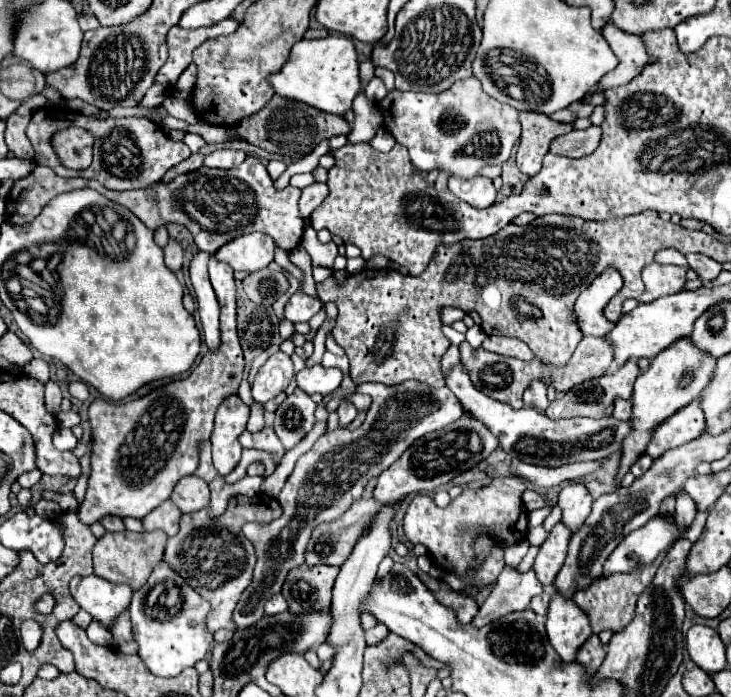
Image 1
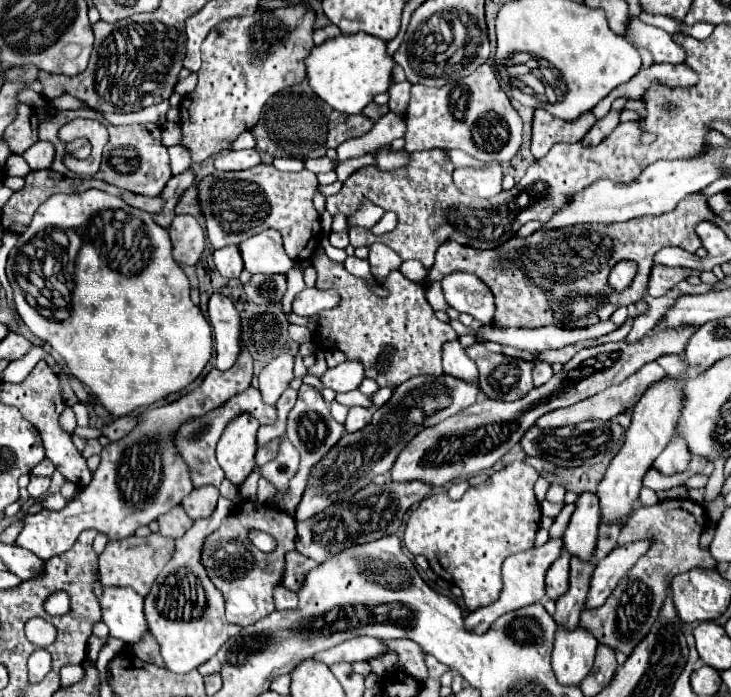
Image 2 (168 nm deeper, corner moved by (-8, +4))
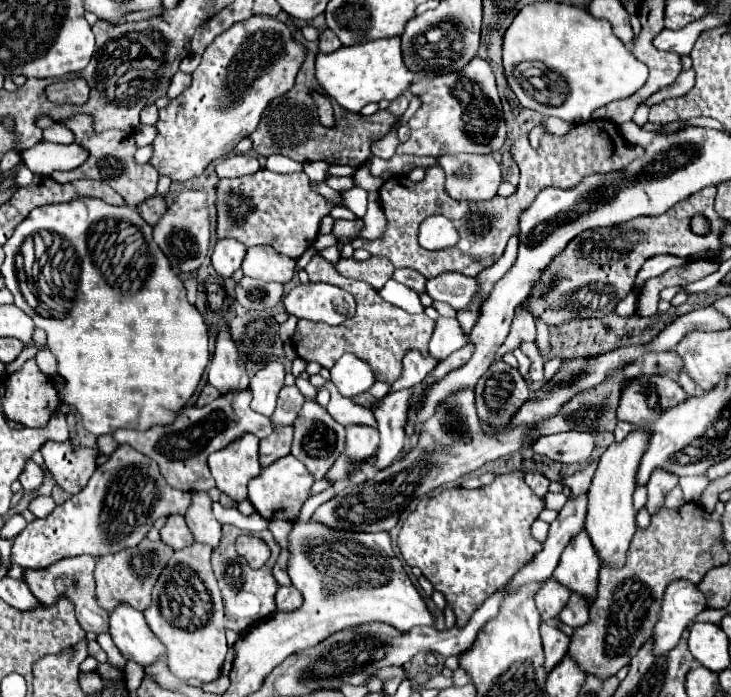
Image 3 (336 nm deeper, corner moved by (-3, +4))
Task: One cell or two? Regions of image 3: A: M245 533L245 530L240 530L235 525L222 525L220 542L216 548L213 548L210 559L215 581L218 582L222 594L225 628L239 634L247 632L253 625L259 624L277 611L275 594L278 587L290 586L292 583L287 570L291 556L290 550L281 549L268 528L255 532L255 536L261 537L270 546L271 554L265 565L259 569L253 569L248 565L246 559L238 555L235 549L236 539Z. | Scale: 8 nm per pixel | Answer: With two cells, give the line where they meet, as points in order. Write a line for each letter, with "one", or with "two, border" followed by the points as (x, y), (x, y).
A: two, border (281, 549), (272, 568), (273, 577), (279, 585)

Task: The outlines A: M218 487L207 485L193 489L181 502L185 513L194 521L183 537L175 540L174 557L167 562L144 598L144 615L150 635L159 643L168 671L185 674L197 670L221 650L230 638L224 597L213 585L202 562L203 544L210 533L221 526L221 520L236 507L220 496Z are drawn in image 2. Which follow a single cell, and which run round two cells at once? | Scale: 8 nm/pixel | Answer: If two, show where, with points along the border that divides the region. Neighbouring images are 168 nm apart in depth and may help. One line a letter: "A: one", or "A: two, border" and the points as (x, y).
A: two, border (220, 496), (210, 515), (194, 521)

